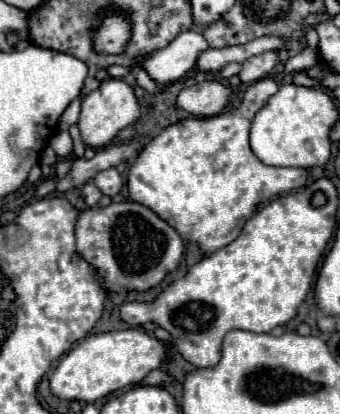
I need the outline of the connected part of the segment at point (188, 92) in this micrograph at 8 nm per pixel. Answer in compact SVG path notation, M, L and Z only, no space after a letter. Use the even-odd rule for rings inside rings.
M219 79L213 81L199 81L195 85L185 87L179 95L175 105L195 117L213 117L221 113L221 109L229 101L229 87L225 87Z

